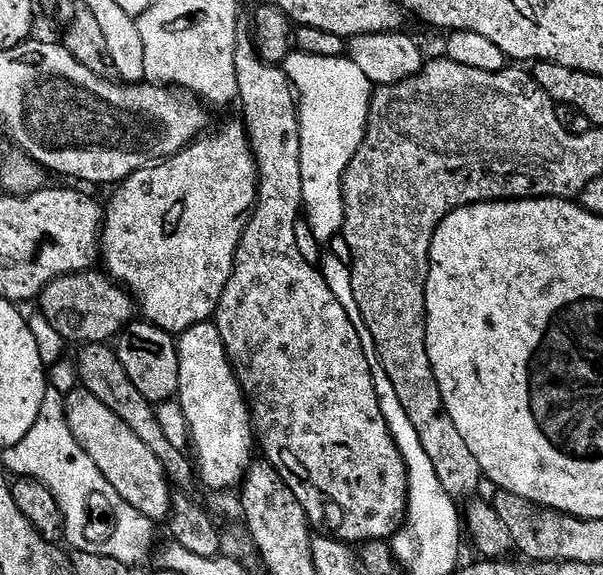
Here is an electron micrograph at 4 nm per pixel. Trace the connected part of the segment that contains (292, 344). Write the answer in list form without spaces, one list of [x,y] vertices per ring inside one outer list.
[[[241,29],[236,32],[236,56],[234,57],[234,73],[238,73],[238,108],[244,116],[242,122],[248,131],[248,140],[252,152],[256,154],[256,168],[260,184],[256,190],[256,205],[252,209],[252,216],[244,230],[244,236],[236,250],[236,260],[230,281],[216,307],[214,322],[221,334],[228,359],[236,373],[236,379],[248,402],[248,411],[251,415],[254,428],[254,439],[264,450],[263,458],[290,485],[290,493],[298,497],[302,509],[308,514],[308,522],[313,528],[327,529],[334,533],[341,543],[349,545],[363,545],[365,543],[379,543],[393,538],[405,526],[408,517],[408,470],[404,464],[402,453],[386,425],[386,417],[382,417],[382,405],[378,405],[378,395],[374,393],[374,383],[368,364],[369,352],[364,351],[365,340],[362,338],[361,328],[357,320],[348,316],[346,308],[340,304],[338,296],[332,292],[330,284],[324,280],[324,275],[317,264],[306,261],[302,257],[302,249],[298,249],[298,228],[296,228],[296,214],[301,214],[304,198],[302,197],[302,137],[300,136],[300,109],[298,96],[288,80],[283,66],[268,63],[260,54],[257,40],[251,30]]]

